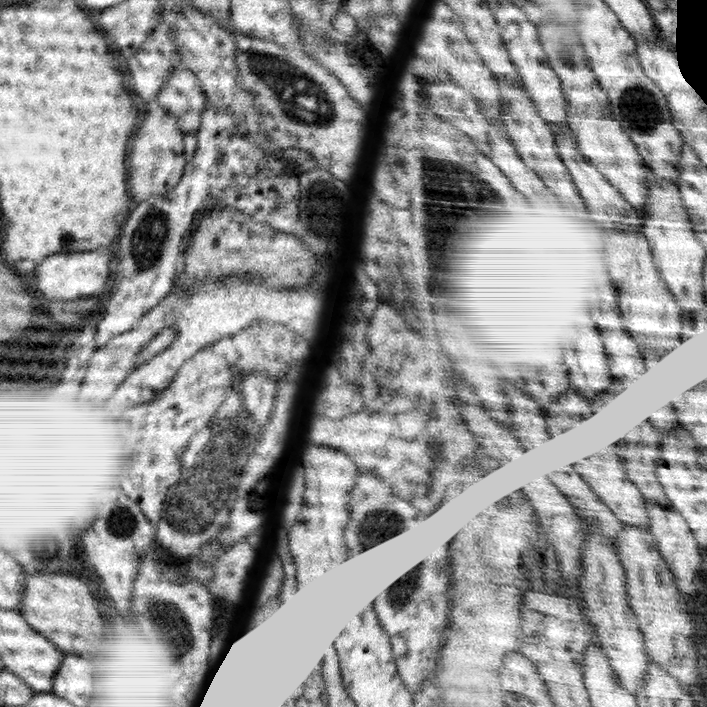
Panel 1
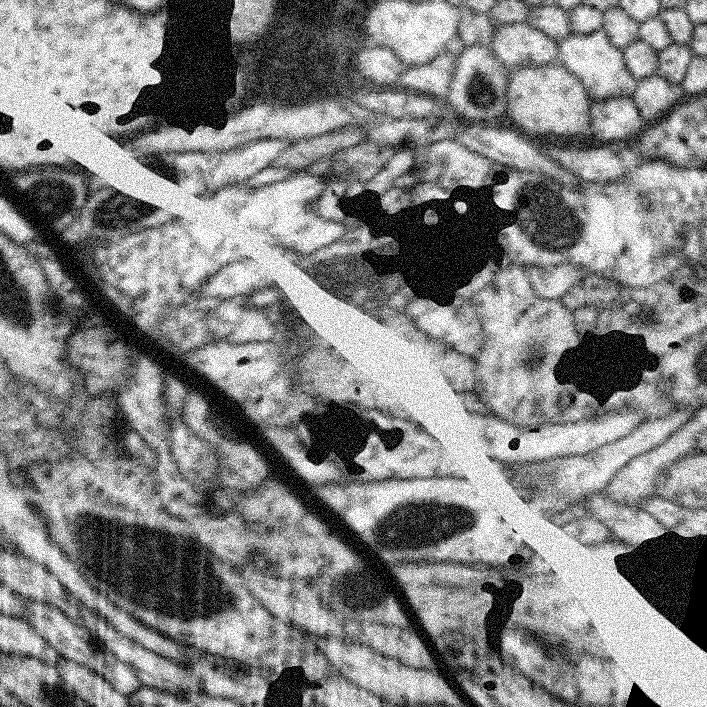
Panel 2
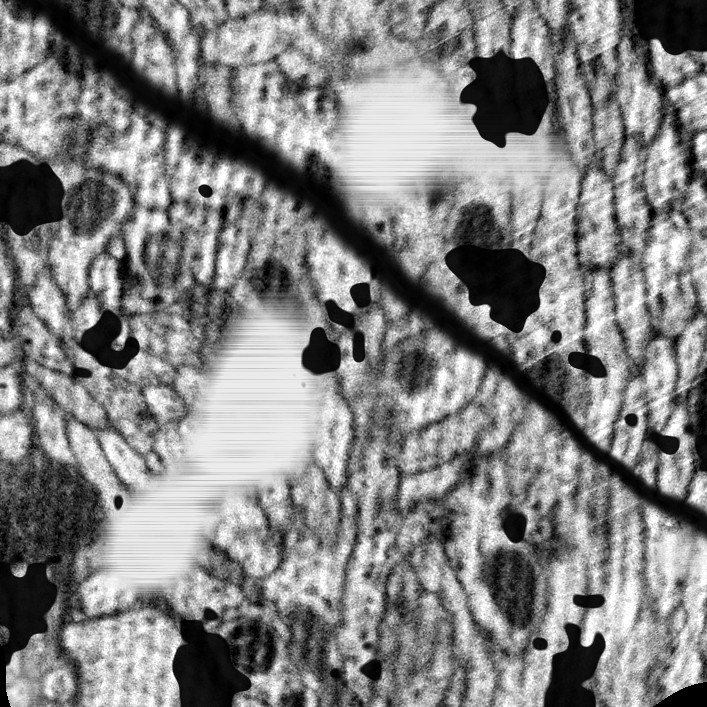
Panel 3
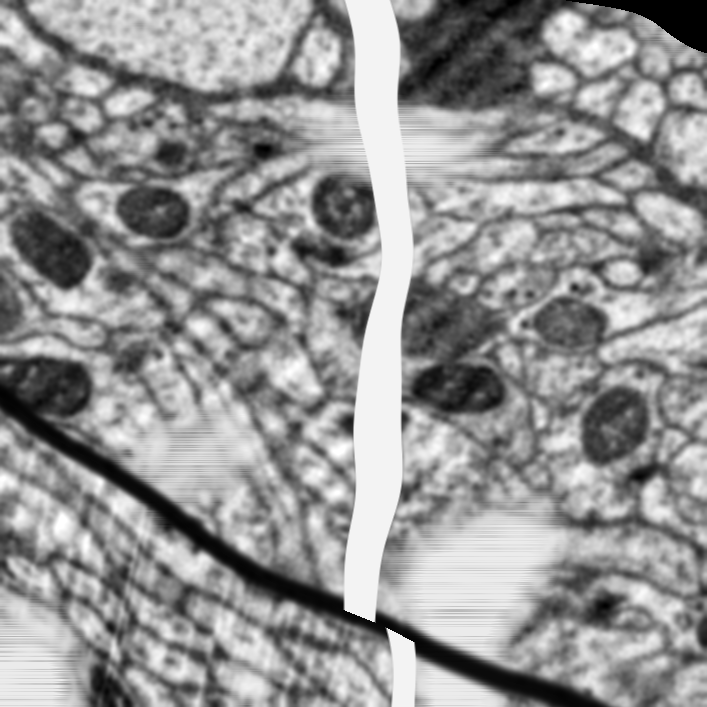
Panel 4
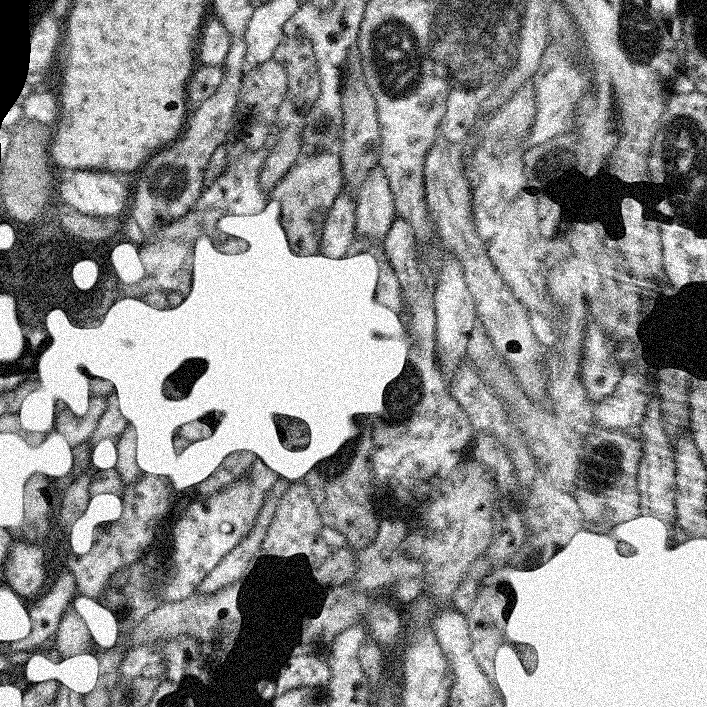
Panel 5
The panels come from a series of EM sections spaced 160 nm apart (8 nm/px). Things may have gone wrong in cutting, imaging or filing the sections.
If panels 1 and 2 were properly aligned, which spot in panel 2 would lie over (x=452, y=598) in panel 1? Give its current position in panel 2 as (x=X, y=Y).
(x=442, y=573)

